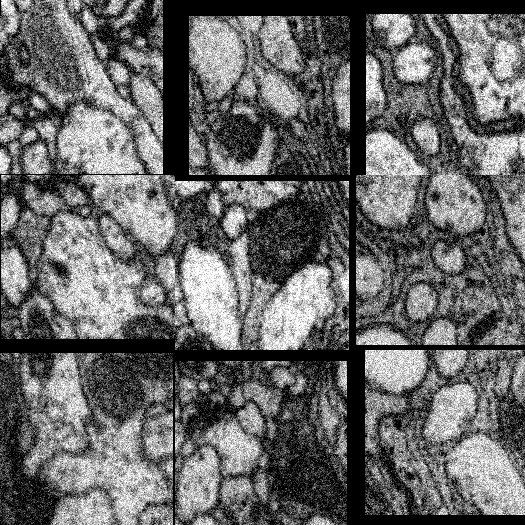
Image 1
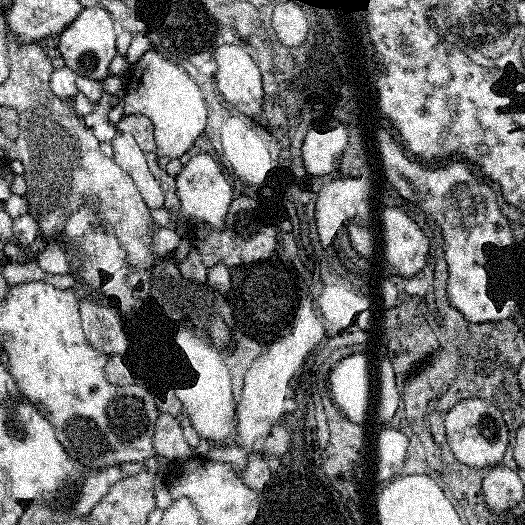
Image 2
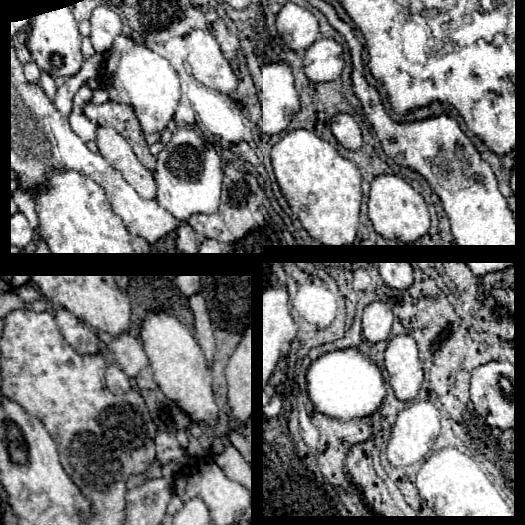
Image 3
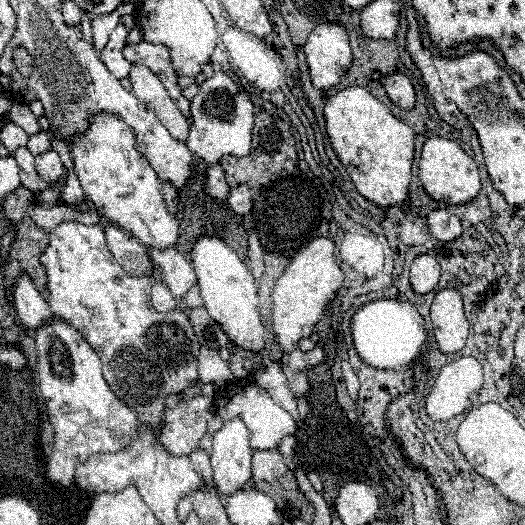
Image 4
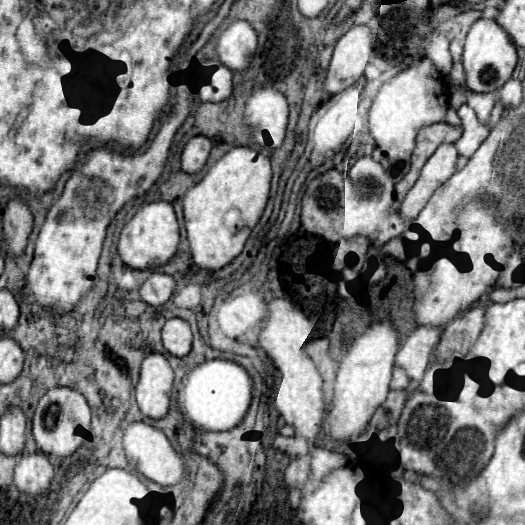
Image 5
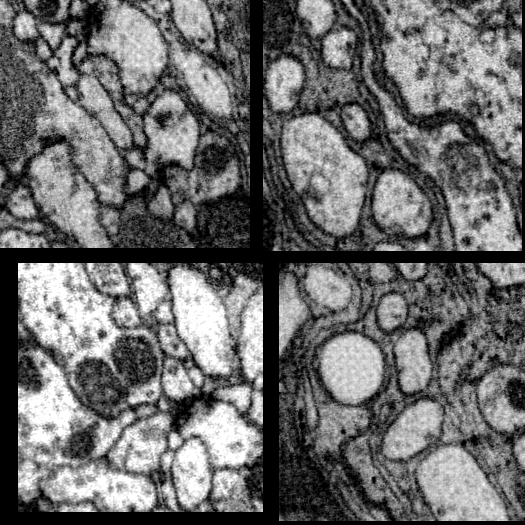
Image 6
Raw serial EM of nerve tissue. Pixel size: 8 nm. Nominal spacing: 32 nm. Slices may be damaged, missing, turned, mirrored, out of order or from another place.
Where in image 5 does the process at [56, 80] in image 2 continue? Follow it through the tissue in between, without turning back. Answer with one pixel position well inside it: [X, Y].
[510, 95]

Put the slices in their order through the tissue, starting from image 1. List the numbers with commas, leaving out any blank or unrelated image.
1, 3, 4, 5, 6, 2

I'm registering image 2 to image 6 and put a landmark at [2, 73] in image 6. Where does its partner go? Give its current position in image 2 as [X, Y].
[39, 127]

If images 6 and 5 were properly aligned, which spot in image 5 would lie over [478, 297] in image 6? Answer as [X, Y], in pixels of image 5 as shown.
[91, 321]

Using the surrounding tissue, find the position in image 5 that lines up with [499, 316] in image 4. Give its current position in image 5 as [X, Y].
[103, 382]

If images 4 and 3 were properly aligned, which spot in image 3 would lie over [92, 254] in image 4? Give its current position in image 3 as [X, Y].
[44, 340]

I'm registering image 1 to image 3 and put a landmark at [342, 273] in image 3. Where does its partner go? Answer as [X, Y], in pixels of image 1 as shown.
[393, 249]

